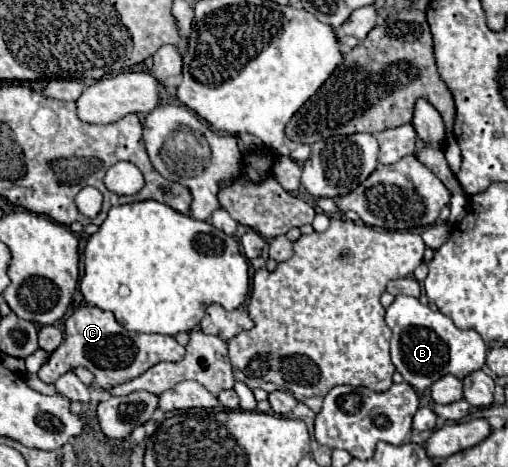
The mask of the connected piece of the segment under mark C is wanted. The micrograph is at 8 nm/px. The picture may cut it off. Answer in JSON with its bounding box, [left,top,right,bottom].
[38,304,184,388]

